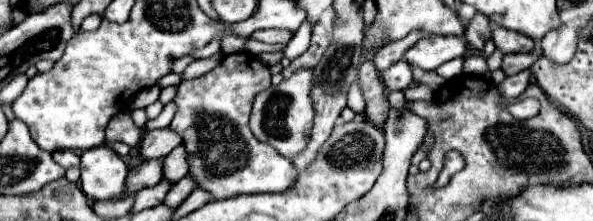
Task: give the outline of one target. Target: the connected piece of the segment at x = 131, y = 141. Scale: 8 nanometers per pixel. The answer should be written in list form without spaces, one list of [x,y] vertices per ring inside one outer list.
[[[126,112],[116,114],[106,128],[106,144],[126,142],[128,146],[136,146],[142,138],[142,128],[138,128]]]

